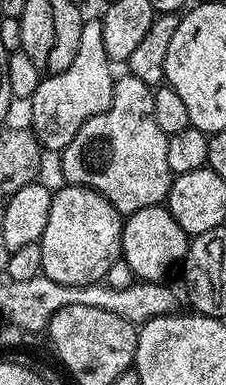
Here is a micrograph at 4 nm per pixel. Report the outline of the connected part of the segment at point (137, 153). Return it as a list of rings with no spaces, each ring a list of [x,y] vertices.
[[[129,75],[119,76],[114,82],[108,111],[92,115],[92,119],[72,135],[72,143],[61,150],[61,180],[67,185],[83,185],[96,191],[108,199],[120,215],[163,204],[170,196],[172,174],[168,167],[168,135],[156,124],[153,98],[151,86]]]

